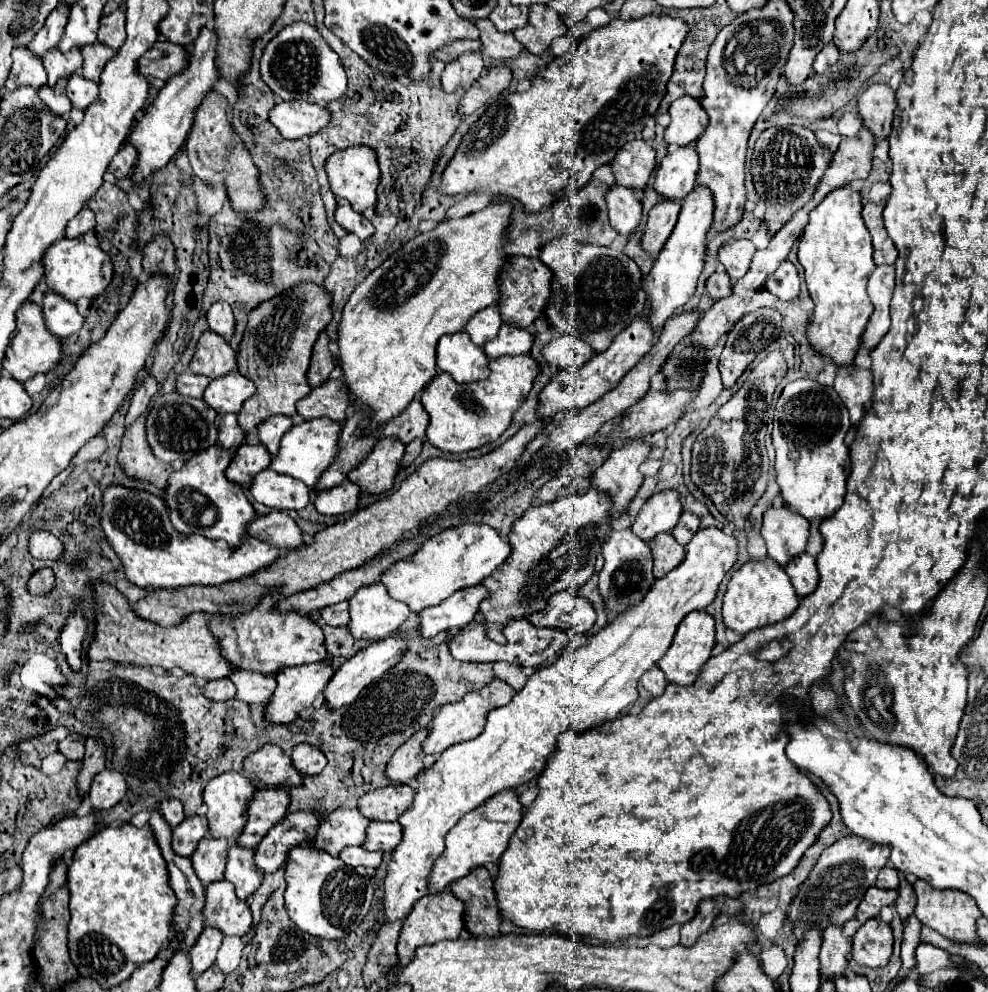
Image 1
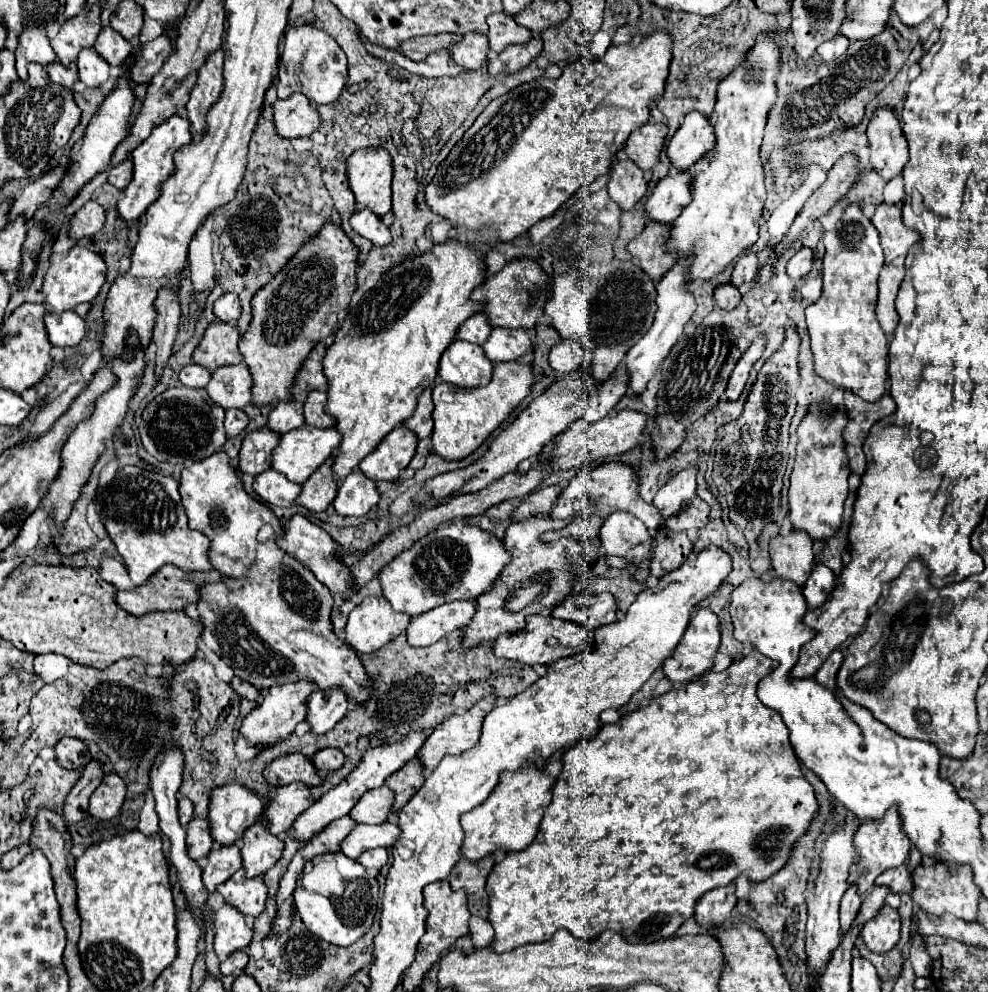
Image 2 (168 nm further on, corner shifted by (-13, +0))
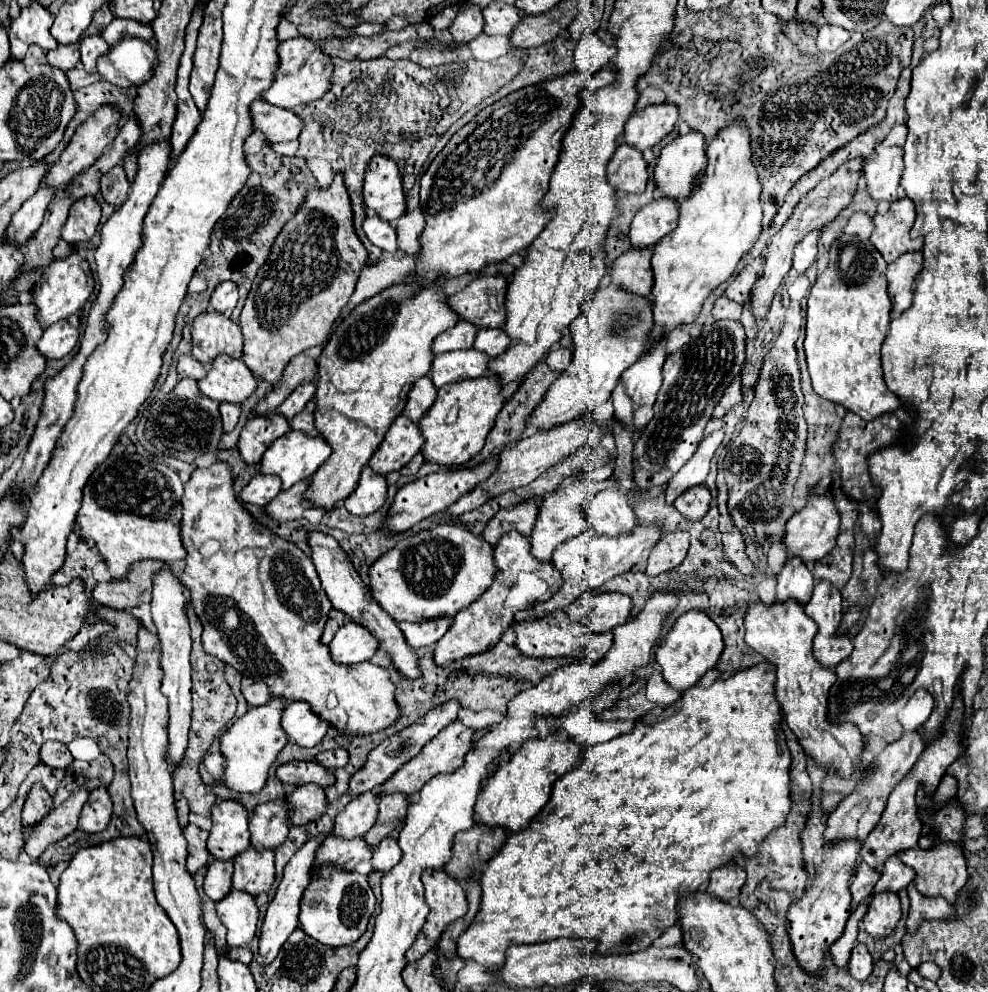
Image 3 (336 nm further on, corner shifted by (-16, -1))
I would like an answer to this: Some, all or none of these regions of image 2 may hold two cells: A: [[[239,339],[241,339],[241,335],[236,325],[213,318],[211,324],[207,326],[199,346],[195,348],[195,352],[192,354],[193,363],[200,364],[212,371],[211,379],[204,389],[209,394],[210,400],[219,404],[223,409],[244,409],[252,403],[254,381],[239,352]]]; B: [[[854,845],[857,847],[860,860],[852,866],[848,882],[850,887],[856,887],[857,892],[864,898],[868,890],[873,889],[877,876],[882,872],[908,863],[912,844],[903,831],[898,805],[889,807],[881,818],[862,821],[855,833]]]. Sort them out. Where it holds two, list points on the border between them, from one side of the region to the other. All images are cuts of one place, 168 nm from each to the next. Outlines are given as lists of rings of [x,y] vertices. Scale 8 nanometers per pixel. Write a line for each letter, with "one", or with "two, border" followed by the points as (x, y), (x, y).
A: two, border (242, 361), (221, 365), (212, 371)
B: one

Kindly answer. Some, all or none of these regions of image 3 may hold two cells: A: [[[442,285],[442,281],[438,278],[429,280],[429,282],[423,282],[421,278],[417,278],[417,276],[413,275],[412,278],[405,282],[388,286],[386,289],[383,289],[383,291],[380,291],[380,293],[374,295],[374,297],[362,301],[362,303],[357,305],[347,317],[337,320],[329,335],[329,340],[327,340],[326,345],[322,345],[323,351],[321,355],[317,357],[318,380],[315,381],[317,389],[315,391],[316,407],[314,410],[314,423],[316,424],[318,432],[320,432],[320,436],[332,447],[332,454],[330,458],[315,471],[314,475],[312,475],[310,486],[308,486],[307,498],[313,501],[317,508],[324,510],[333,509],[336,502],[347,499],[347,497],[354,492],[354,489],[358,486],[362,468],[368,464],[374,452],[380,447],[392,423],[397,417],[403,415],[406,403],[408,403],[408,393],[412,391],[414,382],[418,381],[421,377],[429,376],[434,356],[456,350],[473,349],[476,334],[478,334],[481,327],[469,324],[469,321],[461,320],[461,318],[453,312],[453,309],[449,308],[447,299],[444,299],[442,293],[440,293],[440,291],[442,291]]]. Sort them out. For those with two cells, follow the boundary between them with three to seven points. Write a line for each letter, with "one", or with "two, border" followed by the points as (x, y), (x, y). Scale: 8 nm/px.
A: two, border (460, 320), (450, 328), (446, 328), (432, 342), (431, 350), (435, 354)

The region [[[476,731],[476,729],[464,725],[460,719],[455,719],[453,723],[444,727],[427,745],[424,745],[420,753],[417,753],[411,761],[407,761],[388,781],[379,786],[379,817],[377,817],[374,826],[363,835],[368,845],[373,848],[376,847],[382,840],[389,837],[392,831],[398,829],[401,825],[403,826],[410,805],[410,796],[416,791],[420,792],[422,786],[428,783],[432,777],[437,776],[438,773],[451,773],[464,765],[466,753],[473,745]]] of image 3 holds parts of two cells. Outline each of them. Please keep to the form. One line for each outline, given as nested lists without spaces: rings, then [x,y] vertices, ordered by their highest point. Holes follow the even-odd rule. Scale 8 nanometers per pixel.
[[[455,719],[453,723],[444,727],[427,745],[424,745],[420,753],[417,753],[411,761],[407,761],[388,781],[379,786],[379,794],[400,792],[412,796],[416,791],[420,792],[422,786],[428,783],[432,777],[437,776],[438,773],[451,773],[455,771],[455,769],[464,765],[466,753],[473,745],[476,731],[476,729],[464,725],[460,719]]]
[[[405,793],[379,794],[379,817],[374,826],[363,835],[368,845],[376,847],[382,840],[389,837],[392,831],[403,826],[409,805],[410,796]]]

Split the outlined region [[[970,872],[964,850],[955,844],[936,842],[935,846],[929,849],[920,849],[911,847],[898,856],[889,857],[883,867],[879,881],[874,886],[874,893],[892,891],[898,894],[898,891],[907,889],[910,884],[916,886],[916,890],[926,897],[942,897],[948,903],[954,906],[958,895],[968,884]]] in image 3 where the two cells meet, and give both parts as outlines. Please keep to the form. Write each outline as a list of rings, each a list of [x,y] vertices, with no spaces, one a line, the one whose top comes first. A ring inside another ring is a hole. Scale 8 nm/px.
[[[936,842],[935,846],[929,849],[911,847],[903,853],[899,853],[897,857],[915,872],[916,879],[913,884],[916,886],[916,890],[926,897],[942,897],[954,906],[958,895],[968,884],[970,872],[968,872],[966,856],[964,856],[963,848],[955,844]]]
[[[889,857],[879,881],[874,886],[874,893],[892,891],[898,894],[898,891],[907,889],[910,884],[913,884],[915,879],[915,872],[908,865],[905,865],[899,857]]]

